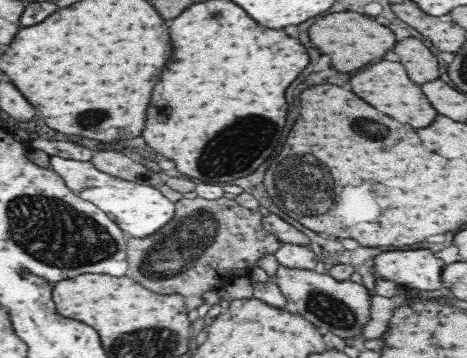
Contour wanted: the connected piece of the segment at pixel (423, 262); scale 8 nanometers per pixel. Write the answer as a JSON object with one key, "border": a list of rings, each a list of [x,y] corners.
{"border":[[[406,250],[374,256],[373,272],[376,278],[399,284],[406,290],[435,291],[443,288],[445,266],[428,250]]]}

